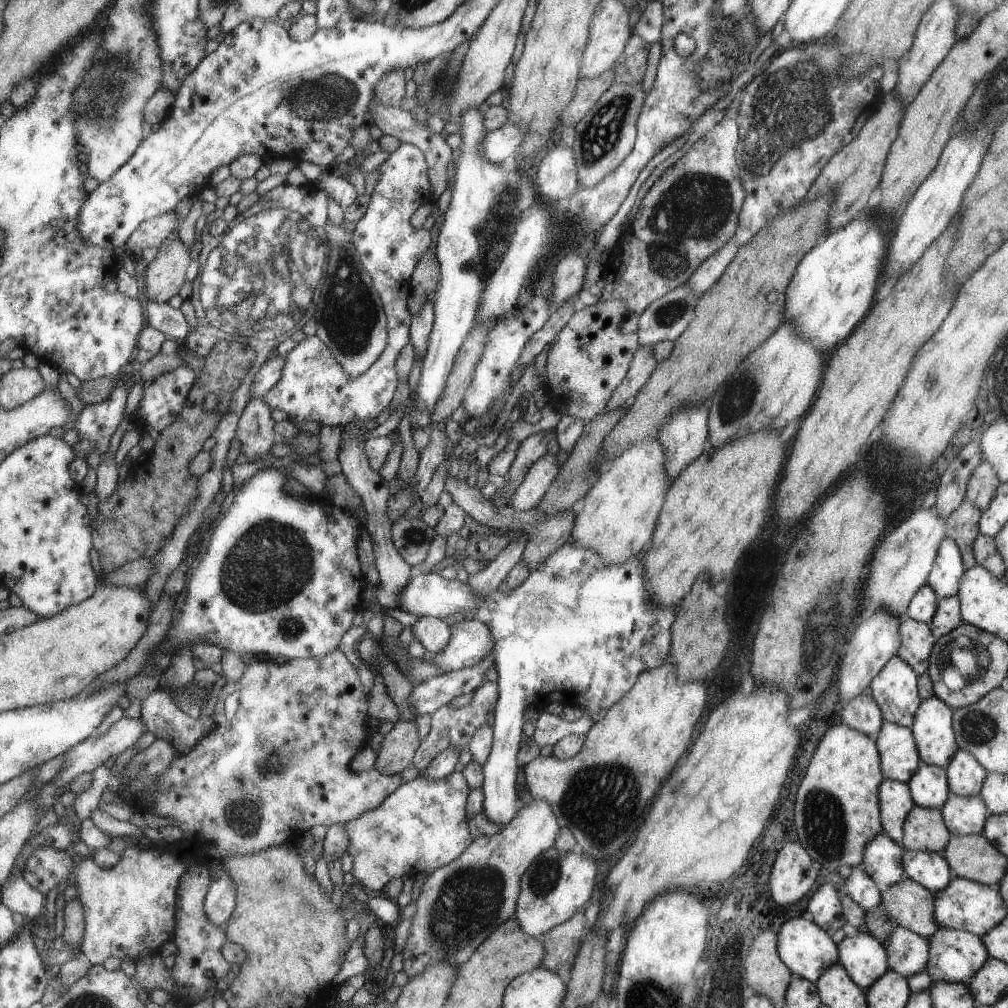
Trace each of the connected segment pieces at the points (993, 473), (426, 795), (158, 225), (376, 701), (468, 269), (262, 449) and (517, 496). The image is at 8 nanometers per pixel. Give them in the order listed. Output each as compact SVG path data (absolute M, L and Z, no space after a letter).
M983 460L974 468L970 476L965 499L973 502L974 506L978 506L981 511L986 510L993 498L997 496L998 486L1001 483L997 470L994 470L992 464Z
M452 771L440 780L428 780L418 775L416 779L402 783L377 809L366 811L360 817L346 823L349 834L348 854L353 857L353 874L356 882L368 892L380 892L393 878L412 876L426 872L428 877L440 866L450 864L473 844L473 834L467 820L467 796L470 794L468 779L463 773Z
M174 210L142 222L140 228L129 240L129 248L132 250L133 256L140 255L144 248L152 248L152 246L159 248L168 235L179 228L180 223Z
M372 673L370 687L371 694L370 708L368 708L368 722L370 722L372 734L374 734L378 724L382 724L382 722L386 722L386 720L395 723L402 720L402 718L399 715L398 707L388 694L382 674Z
M478 107L469 108L457 120L460 122L459 134L462 136L462 142L460 142L452 166L452 176L454 177L452 198L448 210L443 216L443 222L439 227L440 235L436 240L440 284L438 284L438 290L436 290L432 300L435 319L432 332L430 332L430 340L428 340L428 348L426 348L426 354L422 358L420 380L416 390L414 390L414 395L411 396L407 410L412 430L429 431L433 423L434 409L442 393L445 392L446 381L453 370L458 349L465 344L465 338L468 336L469 330L476 324L482 293L489 285L494 270L504 260L505 253L509 250L510 238L517 232L517 222L521 220L522 214L522 210L518 210L518 204L516 204L522 190L516 190L516 184L514 186L510 184L512 173L505 172L501 163L490 162L490 159L482 150L488 132L485 127L485 115L478 110Z
M252 398L242 411L237 424L236 438L241 443L241 453L248 462L258 462L274 446L274 420L264 398Z
M545 453L526 471L522 484L512 494L512 505L518 512L537 507L544 498L546 490L554 482L560 470L556 454Z

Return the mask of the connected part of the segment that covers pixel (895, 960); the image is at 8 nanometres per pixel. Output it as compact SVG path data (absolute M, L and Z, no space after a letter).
M896 925L888 944L889 968L907 977L926 970L929 964L929 939Z

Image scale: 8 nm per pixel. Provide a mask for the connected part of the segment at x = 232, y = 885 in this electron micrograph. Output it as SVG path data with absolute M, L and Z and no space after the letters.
M223 871L220 878L210 883L204 904L208 920L216 926L233 916L237 904L237 885L228 872Z

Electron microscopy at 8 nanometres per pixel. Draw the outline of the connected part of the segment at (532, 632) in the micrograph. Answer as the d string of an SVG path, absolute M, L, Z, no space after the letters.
M652 540L638 557L630 558L620 566L606 566L601 554L566 543L536 570L532 570L518 588L508 592L498 587L488 594L476 594L468 582L447 580L438 571L416 571L408 580L403 594L400 594L398 609L404 612L441 619L454 614L468 614L472 619L487 623L496 640L493 650L499 697L492 722L493 748L489 760L483 766L485 778L481 789L484 792L482 811L490 822L501 829L513 821L520 808L516 756L521 748L522 735L526 734L526 708L541 710L550 706L550 702L560 702L577 706L592 717L592 722L600 722L609 708L632 690L644 670L660 668L670 658L672 626L677 620L678 607L655 603L648 594L648 588L644 588L646 570L642 558L650 546Z

